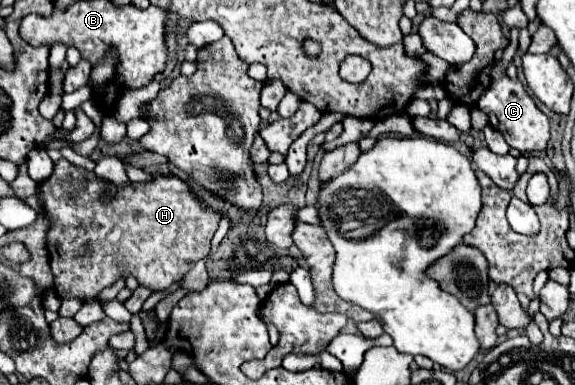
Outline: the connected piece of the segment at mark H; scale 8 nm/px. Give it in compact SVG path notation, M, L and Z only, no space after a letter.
M60 160L56 166L54 166L54 172L48 180L44 180L40 186L38 186L38 198L40 198L40 204L44 208L44 212L48 216L52 216L54 220L54 226L50 228L48 232L48 242L46 242L46 248L48 248L48 254L50 254L50 268L52 268L52 274L54 274L54 292L60 296L60 298L78 298L82 302L88 302L88 300L94 300L104 288L108 288L110 284L114 284L122 274L126 276L136 276L138 282L142 286L150 286L154 292L160 292L160 290L166 290L170 288L174 282L178 282L186 272L192 270L192 266L204 258L208 252L210 252L210 240L214 236L214 232L218 230L218 224L220 224L220 214L206 206L204 202L200 202L192 192L190 192L190 186L176 178L176 176L166 176L166 178L154 178L154 182L150 182L150 186L142 186L142 184L128 184L126 188L118 188L118 194L116 198L110 202L110 204L102 204L100 202L100 196L104 192L104 182L106 180L100 180L94 176L94 172L88 172L88 170L82 170L82 168L76 168L74 164L66 162L66 160Z

